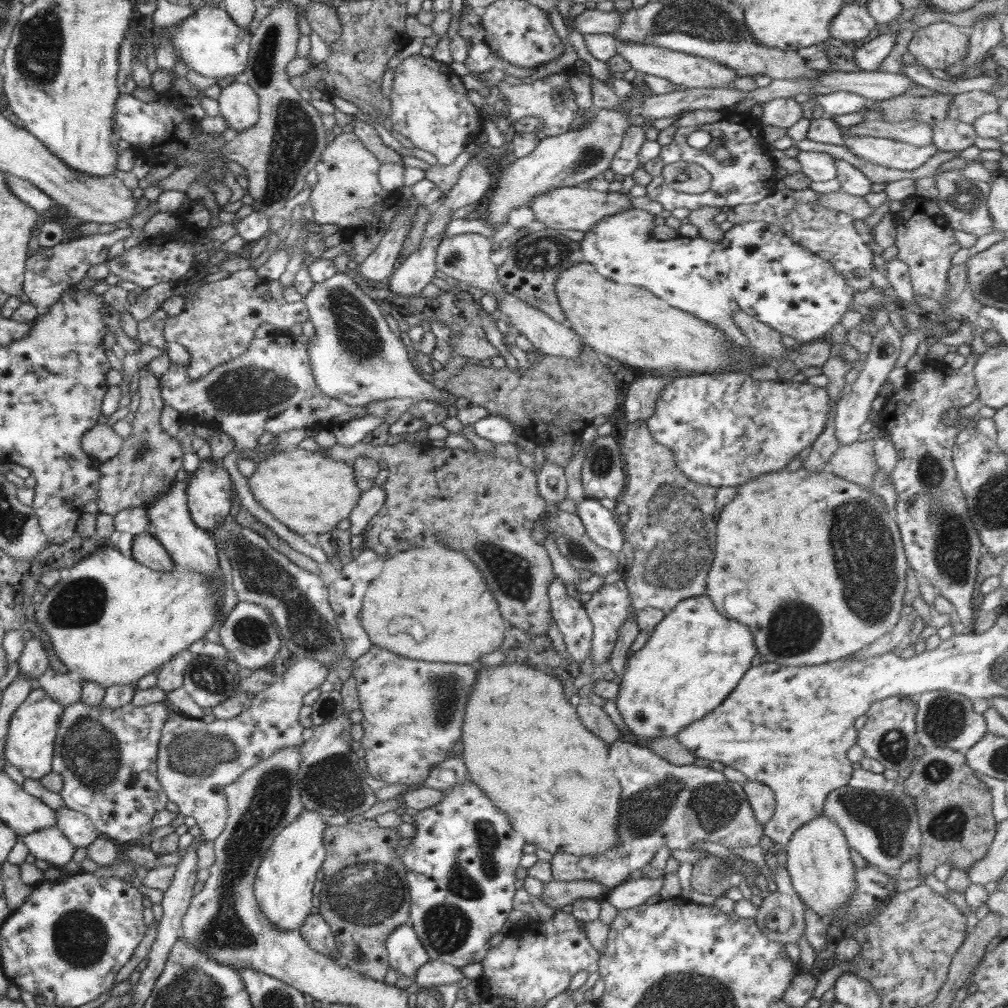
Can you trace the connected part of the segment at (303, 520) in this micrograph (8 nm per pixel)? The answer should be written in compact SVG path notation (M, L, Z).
M285 450L259 462L257 467L256 472L248 478L250 492L275 520L300 535L336 529L338 522L349 518L362 494L356 487L352 463L336 461L316 451Z

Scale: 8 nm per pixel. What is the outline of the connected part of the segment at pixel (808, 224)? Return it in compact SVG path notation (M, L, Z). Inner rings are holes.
M786 187L776 190L773 195L768 195L760 202L730 207L725 212L726 218L734 224L764 221L779 226L788 238L804 249L810 250L817 257L827 260L844 277L848 286L856 288L857 292L866 292L873 286L871 272L874 254L856 231L852 223L856 218L845 212L820 206L820 195L822 194L810 188L792 190Z

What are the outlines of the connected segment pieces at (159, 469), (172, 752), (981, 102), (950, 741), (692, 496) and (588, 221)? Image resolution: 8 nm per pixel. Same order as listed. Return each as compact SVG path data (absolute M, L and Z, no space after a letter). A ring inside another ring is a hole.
M148 366L139 368L140 406L132 422L132 432L123 441L120 452L98 466L98 496L96 504L102 514L116 516L118 512L129 506L145 507L152 504L160 493L166 493L170 485L176 480L177 472L182 467L182 443L166 434L160 425L160 416L163 408L160 394L160 381L152 375Z
M313 658L298 659L292 666L289 666L283 673L278 674L276 680L266 689L260 693L256 693L251 705L247 709L242 709L240 714L236 717L228 720L216 719L213 722L206 723L202 719L197 719L196 717L190 717L184 715L178 711L178 713L173 713L165 704L167 708L168 718L164 723L163 729L161 730L161 739L159 740L159 749L157 752L157 777L168 797L168 800L174 802L178 805L179 814L185 817L192 817L196 820L198 827L202 831L202 836L206 838L206 841L214 841L226 827L226 819L228 819L228 801L226 795L223 793L223 787L232 784L239 776L242 776L252 766L256 766L259 762L266 760L267 758L273 758L273 754L279 752L281 748L291 748L291 746L301 747L303 744L302 730L304 727L299 723L299 714L301 708L303 707L304 695L308 694L311 690L319 688L320 685L324 684L327 680L327 674L329 673L329 666L325 666L321 662L314 660Z
M973 90L955 94L950 103L948 114L950 118L973 124L982 114L999 110L1000 98L983 90Z
M929 690L922 693L916 708L916 737L926 750L936 747L948 747L962 753L972 748L987 733L983 714L972 709L973 702L947 690Z
M646 421L628 424L624 442L619 449L626 467L626 486L618 501L627 504L629 511L627 514L617 515L617 519L623 526L623 537L633 547L634 561L627 566L628 577L624 579L633 610L630 611L626 623L620 627L619 638L616 639L614 650L606 662L609 669L614 671L615 676L611 681L616 684L621 683L620 670L627 666L628 657L632 652L630 646L640 631L636 621L639 610L656 607L668 615L685 598L705 594L706 577L714 560L714 548L717 543L716 522L720 511L716 502L717 489L712 486L700 486L688 480L684 474L680 474L673 452L652 438Z
M563 186L554 190L536 195L529 207L533 210L535 219L544 222L546 226L561 230L580 230L588 232L600 219L620 214L632 207L630 195L624 195L620 191L605 191L589 189L588 186Z

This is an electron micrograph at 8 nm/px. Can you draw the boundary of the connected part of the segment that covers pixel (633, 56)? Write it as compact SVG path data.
M617 40L617 54L621 54L630 62L631 68L638 71L638 74L660 76L660 78L666 78L674 84L682 84L686 88L718 88L726 86L726 84L732 84L740 76L735 70L712 59L697 57L685 52L676 52L652 44L636 44L635 42Z

